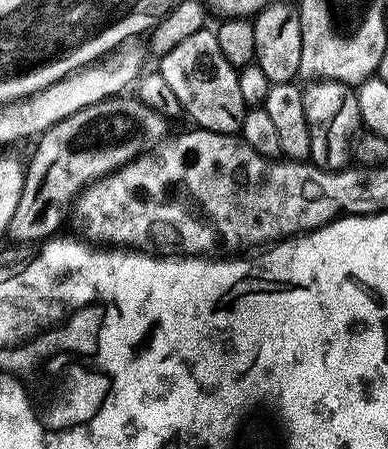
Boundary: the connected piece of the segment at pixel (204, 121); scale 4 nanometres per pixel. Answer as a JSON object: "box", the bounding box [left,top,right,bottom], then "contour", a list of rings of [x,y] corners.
{"box":[159,28,247,135],"contour":[[[209,28],[188,35],[175,49],[160,57],[159,71],[179,99],[182,111],[202,131],[238,135],[243,129],[247,105],[243,102],[238,71],[223,58],[216,33]]]}

